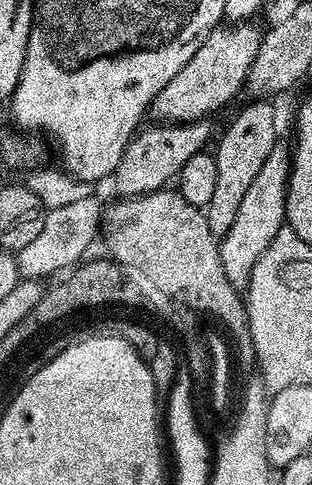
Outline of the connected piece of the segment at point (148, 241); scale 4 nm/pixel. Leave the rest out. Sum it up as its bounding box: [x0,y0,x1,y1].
[104,189,250,338]

